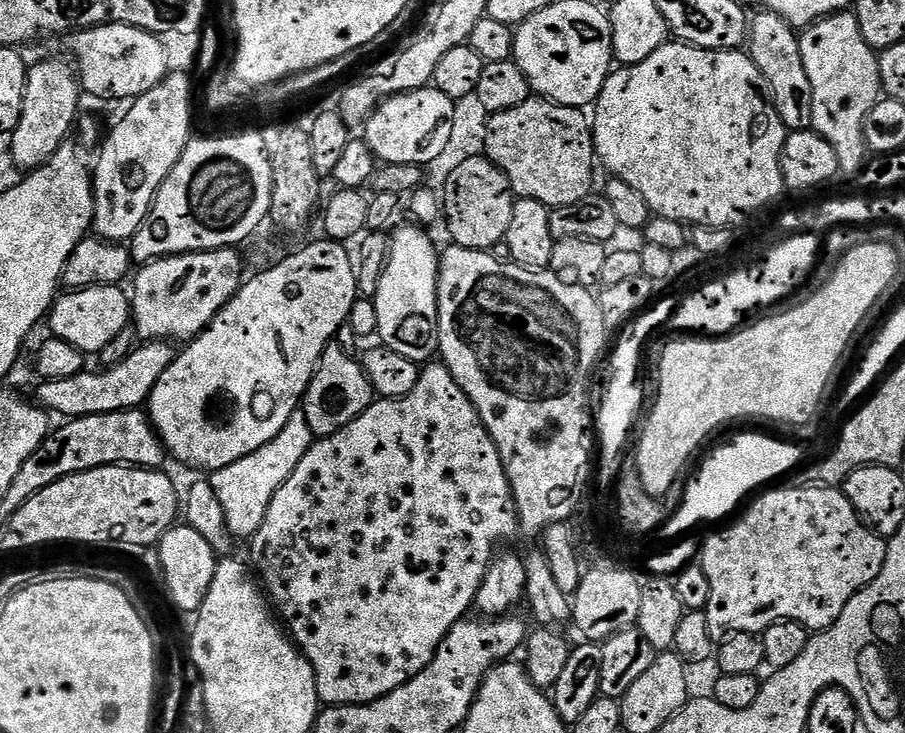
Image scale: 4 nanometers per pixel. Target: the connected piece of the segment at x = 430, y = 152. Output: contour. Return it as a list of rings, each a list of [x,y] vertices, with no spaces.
[[[434,86],[388,97],[364,124],[364,139],[379,161],[387,164],[428,165],[455,135],[456,102]]]

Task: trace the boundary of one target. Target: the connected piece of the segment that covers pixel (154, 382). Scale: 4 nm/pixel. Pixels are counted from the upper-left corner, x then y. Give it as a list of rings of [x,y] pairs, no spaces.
[[[149,340],[133,348],[126,359],[112,368],[95,370],[96,372],[85,370],[70,378],[43,381],[35,399],[41,408],[53,413],[56,411],[58,415],[64,416],[60,418],[110,414],[140,408],[147,405],[154,386],[158,386],[158,378],[162,378],[162,374],[166,374],[169,366],[175,362],[178,352],[172,348],[175,347],[163,340]]]

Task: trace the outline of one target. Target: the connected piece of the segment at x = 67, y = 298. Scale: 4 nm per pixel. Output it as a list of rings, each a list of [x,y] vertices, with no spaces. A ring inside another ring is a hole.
[[[98,284],[94,288],[65,291],[53,303],[46,320],[52,327],[51,335],[62,342],[70,342],[70,346],[85,354],[99,354],[120,330],[130,324],[130,296],[122,289],[111,284]]]

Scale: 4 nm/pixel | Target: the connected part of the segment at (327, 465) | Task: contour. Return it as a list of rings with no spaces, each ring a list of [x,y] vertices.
[[[432,362],[421,371],[410,394],[397,400],[377,399],[363,414],[354,418],[354,422],[350,422],[333,436],[317,439],[313,443],[302,462],[298,462],[294,474],[290,474],[278,494],[274,494],[270,510],[266,510],[266,518],[262,518],[262,526],[253,534],[250,541],[251,563],[283,627],[316,671],[321,705],[372,704],[378,698],[398,690],[398,686],[414,678],[414,674],[421,672],[430,662],[430,658],[434,658],[434,650],[442,642],[442,638],[446,638],[450,629],[465,619],[475,605],[482,578],[486,578],[486,570],[493,556],[503,545],[500,543],[514,534],[517,535],[517,532],[516,503],[512,500],[510,482],[506,478],[502,458],[490,434],[478,410],[470,402],[470,398],[466,398],[462,386],[454,382],[448,367],[443,362]]]

